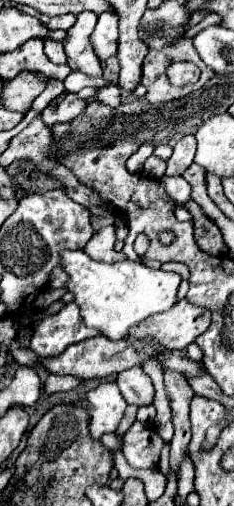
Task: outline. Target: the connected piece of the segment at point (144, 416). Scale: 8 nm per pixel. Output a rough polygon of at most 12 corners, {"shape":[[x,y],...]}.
{"shape":[[154,404],[138,408],[136,420],[154,424]]}

